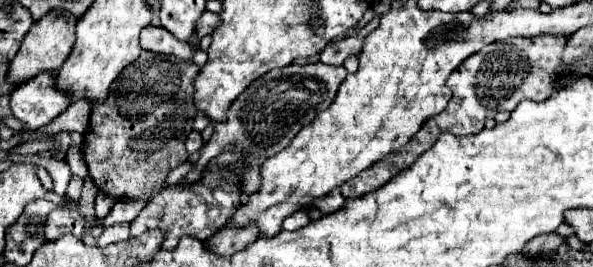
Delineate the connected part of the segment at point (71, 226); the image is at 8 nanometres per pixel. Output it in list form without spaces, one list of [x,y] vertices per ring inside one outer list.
[[[57,207],[55,211],[51,211],[47,215],[45,239],[47,241],[55,241],[55,239],[59,239],[61,235],[67,235],[67,233],[73,233],[79,239],[83,237],[83,233],[85,233],[83,215],[79,211],[73,211],[73,209]]]

